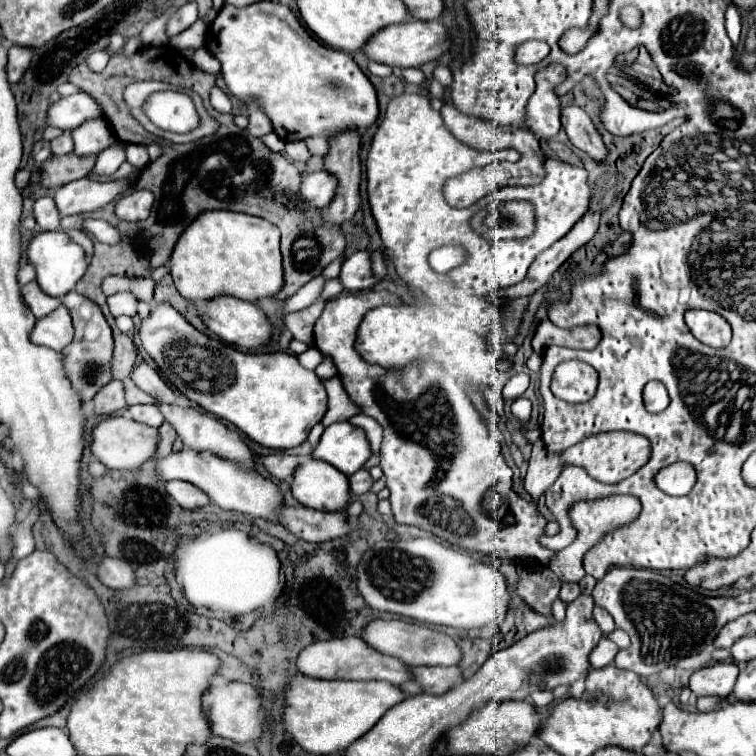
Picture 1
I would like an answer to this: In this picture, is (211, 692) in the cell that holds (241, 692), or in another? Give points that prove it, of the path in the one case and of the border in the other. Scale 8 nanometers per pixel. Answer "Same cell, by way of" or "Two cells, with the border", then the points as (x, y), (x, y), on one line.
Same cell, by way of (226, 696)

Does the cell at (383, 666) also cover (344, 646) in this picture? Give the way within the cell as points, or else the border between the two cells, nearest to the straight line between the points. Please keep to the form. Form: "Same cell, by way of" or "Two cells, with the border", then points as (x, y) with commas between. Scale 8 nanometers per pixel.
Same cell, by way of (361, 660)

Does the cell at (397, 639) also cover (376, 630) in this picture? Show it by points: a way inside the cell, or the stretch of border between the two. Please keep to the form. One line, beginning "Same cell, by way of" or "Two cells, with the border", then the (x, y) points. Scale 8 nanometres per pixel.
Same cell, by way of (387, 635)

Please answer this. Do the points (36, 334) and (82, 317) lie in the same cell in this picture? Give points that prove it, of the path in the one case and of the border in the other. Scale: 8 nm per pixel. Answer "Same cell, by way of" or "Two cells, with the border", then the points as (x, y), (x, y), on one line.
Two cells, with the border (61, 352), (67, 345), (69, 345), (69, 343), (71, 343), (74, 337), (74, 324), (72, 324), (70, 311), (65, 307), (65, 305), (62, 304)

